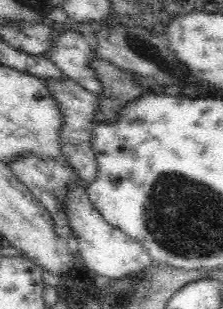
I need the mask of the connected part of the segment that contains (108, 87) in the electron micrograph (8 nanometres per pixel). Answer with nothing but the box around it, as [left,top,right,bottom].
[92,57,143,123]

